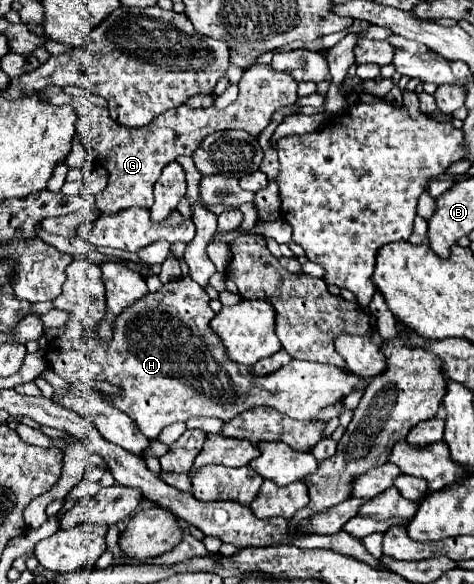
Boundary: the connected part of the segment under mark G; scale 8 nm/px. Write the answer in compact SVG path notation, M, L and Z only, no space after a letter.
M259 65L243 73L239 97L225 109L191 109L181 105L177 109L164 111L161 117L155 117L141 129L125 129L123 125L117 125L105 107L97 107L83 97L71 97L57 85L45 87L41 91L41 99L51 105L73 105L77 113L77 135L85 151L101 159L101 166L109 175L108 185L95 196L96 207L103 215L115 215L129 207L149 209L153 205L153 185L163 167L175 161L179 155L193 155L207 135L225 129L243 129L257 137L269 125L271 115L279 107L293 105L297 101L297 83L283 71L275 73L269 65Z

